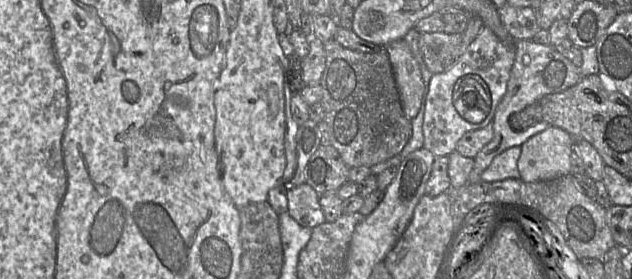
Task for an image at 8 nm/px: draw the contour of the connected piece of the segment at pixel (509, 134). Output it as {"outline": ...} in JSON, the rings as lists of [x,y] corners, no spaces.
{"outline":[[[518,40],[515,42],[515,55],[515,61],[507,84],[507,91],[498,104],[492,120],[493,139],[474,157],[474,167],[469,174],[467,184],[482,181],[482,173],[489,167],[497,155],[511,147],[521,146],[529,138],[550,126],[542,120],[524,131],[515,131],[509,123],[509,118],[512,114],[524,110],[546,95],[559,93],[574,86],[582,77],[580,68],[561,55],[550,44],[541,45],[532,40]]]}

